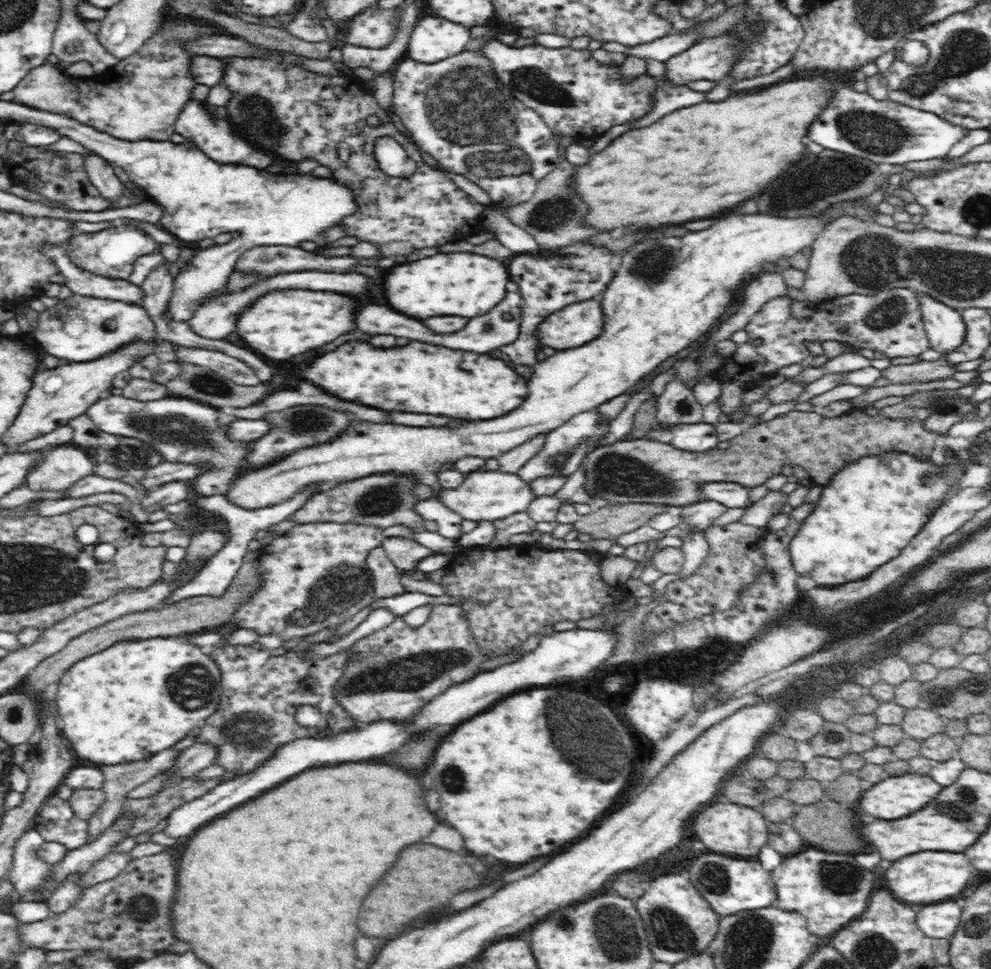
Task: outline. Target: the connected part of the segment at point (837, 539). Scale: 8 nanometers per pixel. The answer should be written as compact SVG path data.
M952 449L944 450L941 465L931 457L920 460L899 451L852 460L828 484L822 485L814 511L790 540L789 552L796 573L822 586L860 580L872 574L878 566L896 558L928 518L960 489L964 466Z

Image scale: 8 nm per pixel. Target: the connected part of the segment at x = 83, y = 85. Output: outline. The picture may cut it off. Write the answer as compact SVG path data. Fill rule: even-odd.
M165 20L161 28L160 34L154 34L132 55L119 60L107 76L95 74L89 79L75 78L62 71L58 64L49 62L33 68L12 90L14 102L64 114L120 140L168 141L175 132L174 124L180 110L190 101L192 88L197 86L188 67L191 57L196 54L189 53L184 44L218 32L210 26L198 26L192 20Z

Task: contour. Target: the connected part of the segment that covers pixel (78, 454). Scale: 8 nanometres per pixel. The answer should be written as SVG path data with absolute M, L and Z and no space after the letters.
M72 444L45 450L43 455L43 463L27 474L25 485L31 491L64 491L82 477L98 475L117 479L126 472L115 464L92 462L88 452Z

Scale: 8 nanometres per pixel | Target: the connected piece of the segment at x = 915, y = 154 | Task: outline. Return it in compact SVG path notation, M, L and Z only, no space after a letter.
M844 88L840 92L840 100L816 120L816 128L812 128L812 136L808 136L812 142L824 146L827 150L842 152L849 156L864 158L876 163L878 166L888 167L893 165L906 164L906 162L918 162L918 160L930 160L930 158L947 157L954 142L966 136L968 129L960 125L952 124L942 116L932 114L932 112L922 109L912 108L910 105L903 105L892 102L878 102L866 92L854 92Z

